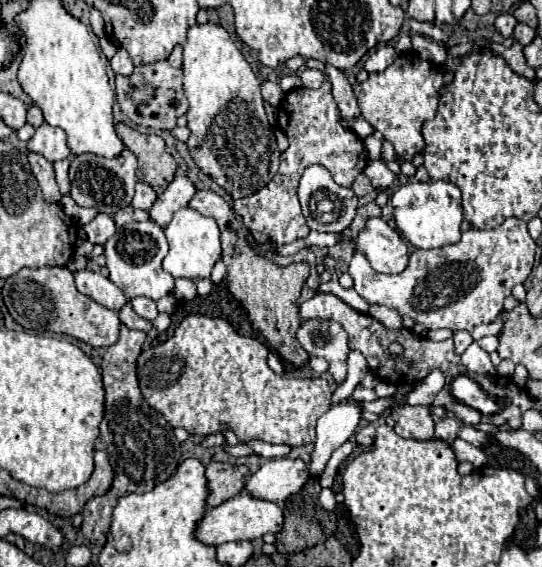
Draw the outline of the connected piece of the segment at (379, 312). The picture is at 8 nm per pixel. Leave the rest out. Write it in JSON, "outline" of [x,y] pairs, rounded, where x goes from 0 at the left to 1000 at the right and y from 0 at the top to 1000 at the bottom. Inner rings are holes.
{"outline":[[[686,536],[683,547],[679,547],[679,554],[683,554],[686,561],[694,561],[697,568],[705,568],[705,571],[708,571],[712,578],[720,578],[720,582],[742,582],[742,578],[745,578],[745,575],[742,575],[742,557],[738,557],[731,547],[723,547],[723,543]]]}

